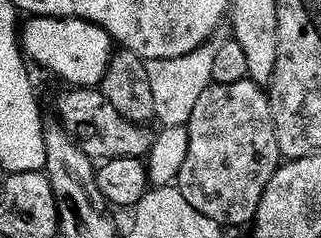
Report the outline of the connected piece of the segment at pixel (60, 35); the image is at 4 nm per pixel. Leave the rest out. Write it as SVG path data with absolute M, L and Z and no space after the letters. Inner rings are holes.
M30 17L20 31L22 50L31 64L39 63L46 71L59 75L71 88L97 88L105 78L116 54L110 34L95 23L83 19L43 19Z

